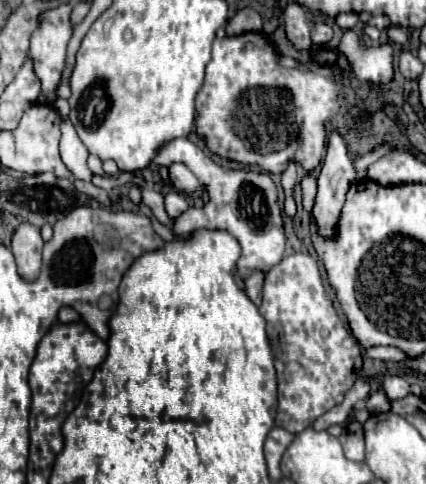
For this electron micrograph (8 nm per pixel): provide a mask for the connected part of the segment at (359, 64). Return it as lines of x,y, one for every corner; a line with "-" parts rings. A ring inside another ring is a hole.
346,30
337,47
338,52
348,59
348,72
356,80
366,80
370,84
388,84
394,78
394,50
390,44
380,44
364,48
358,42
354,30

